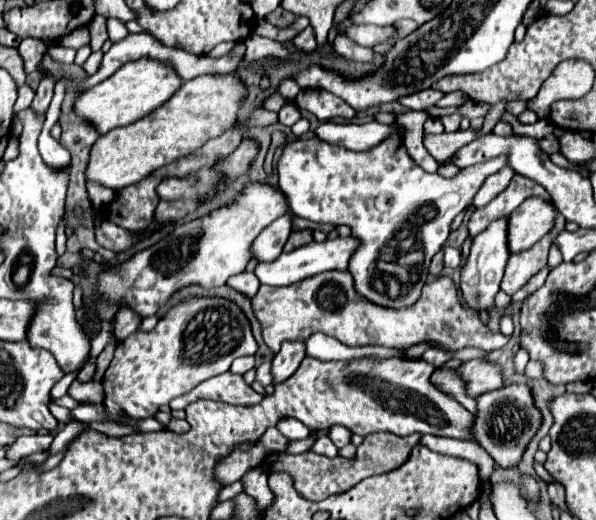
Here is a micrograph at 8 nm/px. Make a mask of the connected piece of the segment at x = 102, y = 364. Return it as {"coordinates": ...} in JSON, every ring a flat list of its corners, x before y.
{"coordinates":[[116,339,112,343,108,343,104,347,104,351,98,355,98,359,96,359,96,373,94,373,96,381,100,381,104,377,104,371,106,371,106,367,110,365,110,361,114,357,114,349,116,349]]}

